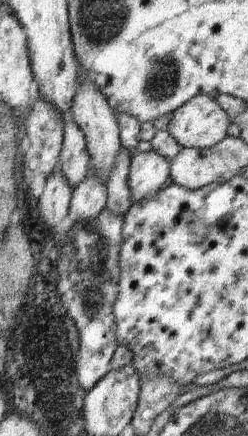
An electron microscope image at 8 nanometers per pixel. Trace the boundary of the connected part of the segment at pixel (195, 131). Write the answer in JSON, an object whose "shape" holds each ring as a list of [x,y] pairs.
{"shape":[[[200,94],[172,112],[167,130],[183,148],[217,148],[228,137],[230,124],[215,98]]]}

